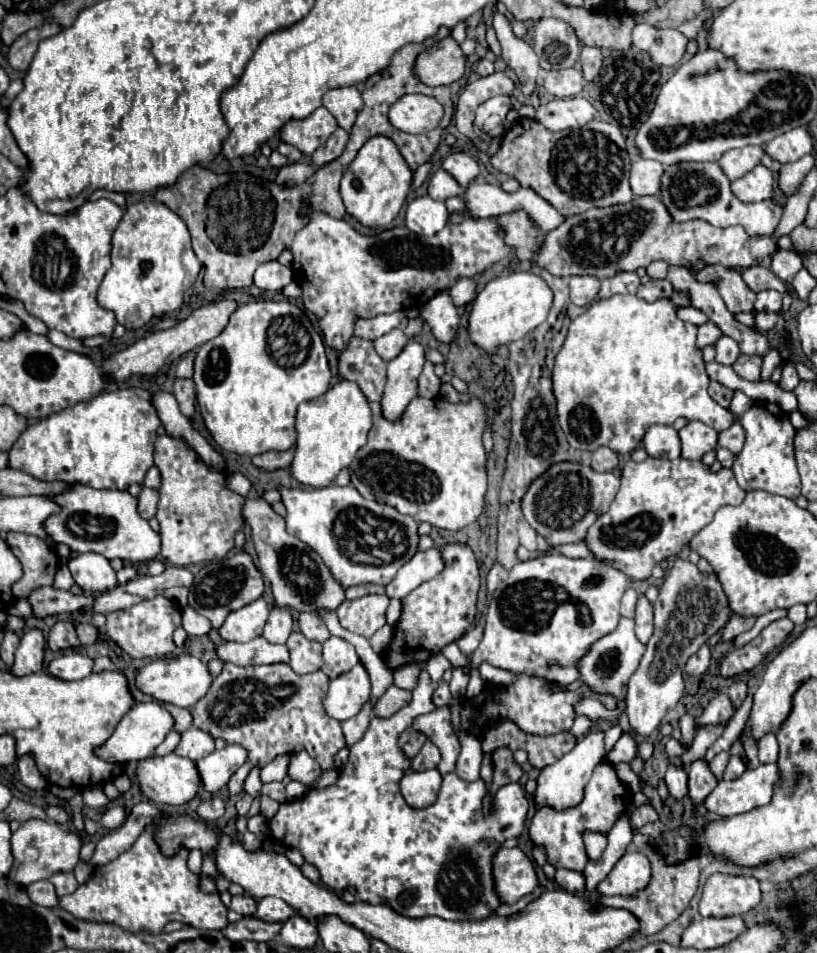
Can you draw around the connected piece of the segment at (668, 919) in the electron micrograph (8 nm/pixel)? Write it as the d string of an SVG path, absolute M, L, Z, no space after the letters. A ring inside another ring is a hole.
M636 833L632 843L636 845L636 849L640 849L650 859L652 879L650 879L648 887L638 891L636 895L630 895L630 897L598 897L598 899L594 899L594 905L608 905L608 907L630 911L638 919L638 925L640 925L638 933L640 935L652 935L652 933L658 933L660 929L664 929L668 923L672 923L688 907L690 899L694 897L694 893L698 889L698 875L700 875L698 855L686 859L684 863L668 865L662 859L662 855L654 847L650 847L650 839L648 837Z

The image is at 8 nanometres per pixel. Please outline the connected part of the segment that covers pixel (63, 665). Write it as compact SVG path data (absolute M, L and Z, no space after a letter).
M64 653L58 655L50 665L48 665L48 673L52 677L58 677L62 681L76 681L76 679L84 679L86 675L92 673L92 665L94 661L86 655L80 653Z

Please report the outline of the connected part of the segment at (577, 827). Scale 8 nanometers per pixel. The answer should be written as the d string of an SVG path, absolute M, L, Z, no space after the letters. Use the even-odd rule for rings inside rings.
M600 763L594 773L590 783L586 785L586 795L584 801L578 807L566 809L566 811L554 811L550 807L540 807L532 819L530 825L530 841L534 845L544 847L548 863L556 869L572 869L572 871L582 871L584 865L588 863L584 841L582 841L582 831L598 831L598 833L608 833L610 827L616 823L616 819L624 813L624 809L630 803L630 791L620 783L616 777L616 771L610 763Z

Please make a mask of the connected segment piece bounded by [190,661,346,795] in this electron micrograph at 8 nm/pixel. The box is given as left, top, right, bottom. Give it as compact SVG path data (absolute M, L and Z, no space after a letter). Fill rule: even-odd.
M230 661L224 663L222 673L212 681L208 693L190 709L190 713L192 727L210 733L214 739L224 739L226 745L236 743L248 751L248 761L228 781L230 795L242 793L252 767L262 769L274 757L302 749L322 767L322 775L310 785L310 789L324 789L336 783L338 771L334 767L334 755L346 745L346 741L340 723L328 717L322 707L328 683L330 679L322 671L296 675L286 663L256 667L236 667Z

